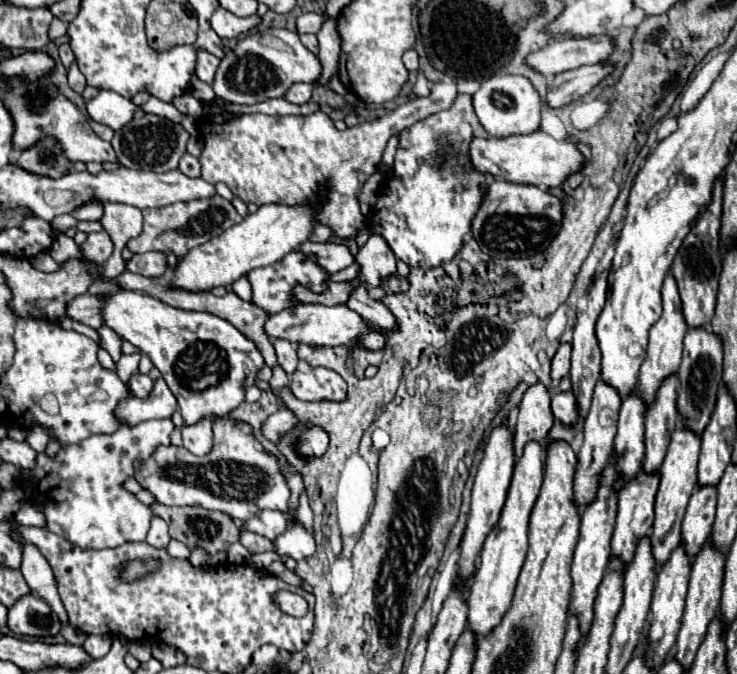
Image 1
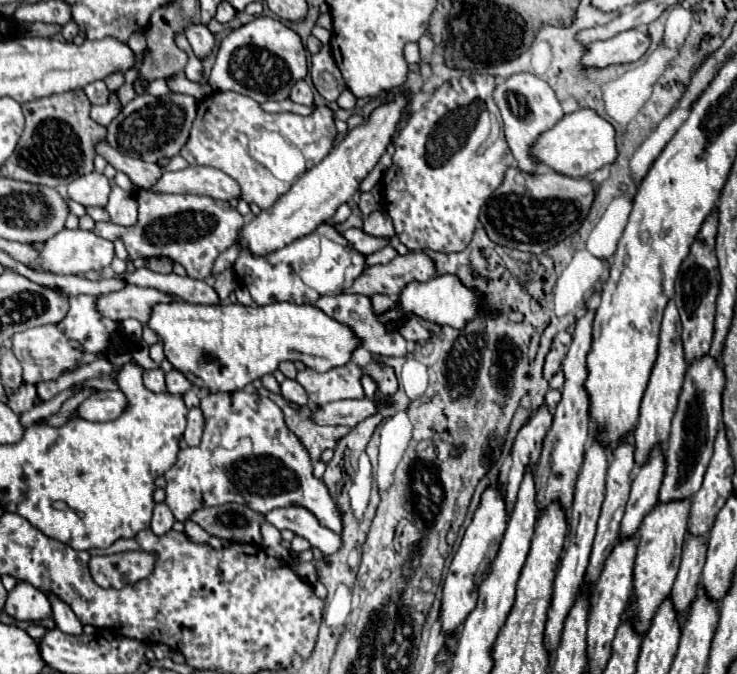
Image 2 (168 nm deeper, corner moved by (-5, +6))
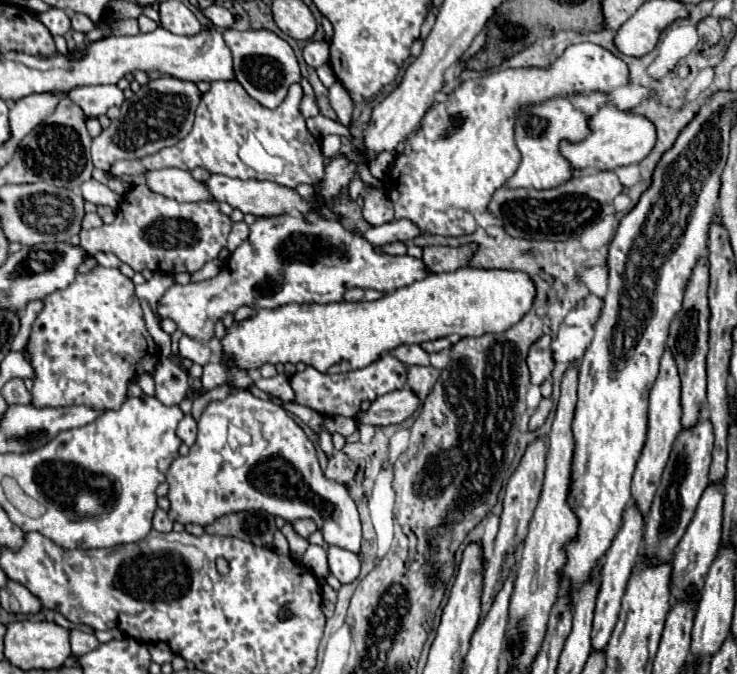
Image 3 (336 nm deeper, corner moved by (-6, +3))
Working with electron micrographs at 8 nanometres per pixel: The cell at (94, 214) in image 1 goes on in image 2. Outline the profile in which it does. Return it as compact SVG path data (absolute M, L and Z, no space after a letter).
M91 172L69 184L69 198L83 206L105 206L111 186L103 174Z

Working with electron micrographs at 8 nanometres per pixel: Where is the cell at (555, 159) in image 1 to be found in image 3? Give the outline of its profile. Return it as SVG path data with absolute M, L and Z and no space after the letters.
M602 107L598 113L594 113L588 119L588 137L582 139L580 143L572 143L572 141L560 141L560 153L568 159L568 163L574 169L580 171L590 171L590 169L598 169L598 171L614 171L616 167L622 165L636 165L640 163L654 147L656 143L656 131L654 125L640 117L640 115L632 115L628 111L620 111L616 107Z

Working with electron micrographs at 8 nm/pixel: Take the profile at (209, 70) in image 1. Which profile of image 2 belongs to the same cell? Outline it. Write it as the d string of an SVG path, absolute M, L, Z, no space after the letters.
M189 24L189 26L183 30L183 34L187 36L187 40L189 40L195 56L205 58L205 56L211 54L215 40L213 40L213 34L209 32L207 26L203 26L203 24Z

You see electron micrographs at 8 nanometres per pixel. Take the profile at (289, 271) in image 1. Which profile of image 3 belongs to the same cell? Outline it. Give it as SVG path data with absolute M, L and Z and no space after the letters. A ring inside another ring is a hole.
M292 215L258 217L250 225L250 237L228 261L230 269L226 263L212 279L188 285L174 283L156 303L158 315L174 319L178 329L192 339L210 341L216 319L222 319L228 311L236 311L240 305L250 305L256 311L288 303L336 303L352 287L392 293L428 275L420 259L378 253L368 241L346 231L338 221L324 217L314 217L312 221ZM324 235L332 239L324 243Z

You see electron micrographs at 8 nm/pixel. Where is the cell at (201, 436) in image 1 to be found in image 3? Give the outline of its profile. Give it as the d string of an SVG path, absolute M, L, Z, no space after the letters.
M184 415L184 419L178 425L178 437L190 447L196 441L196 419L192 415Z

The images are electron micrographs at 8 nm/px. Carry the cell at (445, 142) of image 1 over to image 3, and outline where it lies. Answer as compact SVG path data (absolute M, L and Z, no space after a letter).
M578 43L570 45L562 57L558 57L548 69L506 69L488 73L484 77L462 81L446 101L434 103L420 121L420 127L404 141L406 149L392 163L386 179L384 191L394 203L394 217L412 221L422 233L442 235L442 237L462 237L476 231L478 211L486 211L496 189L506 185L506 181L516 173L520 163L520 151L514 143L514 111L520 105L546 101L548 97L564 95L570 97L574 91L608 91L628 83L628 67L614 53L594 45Z

